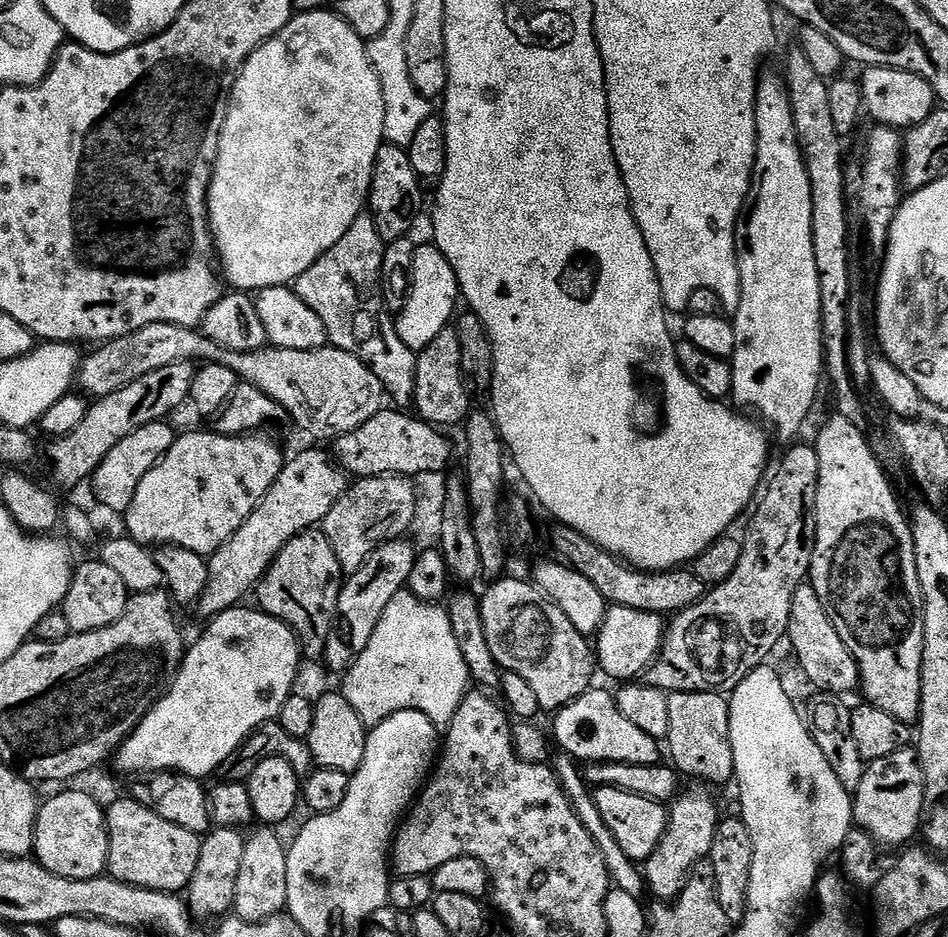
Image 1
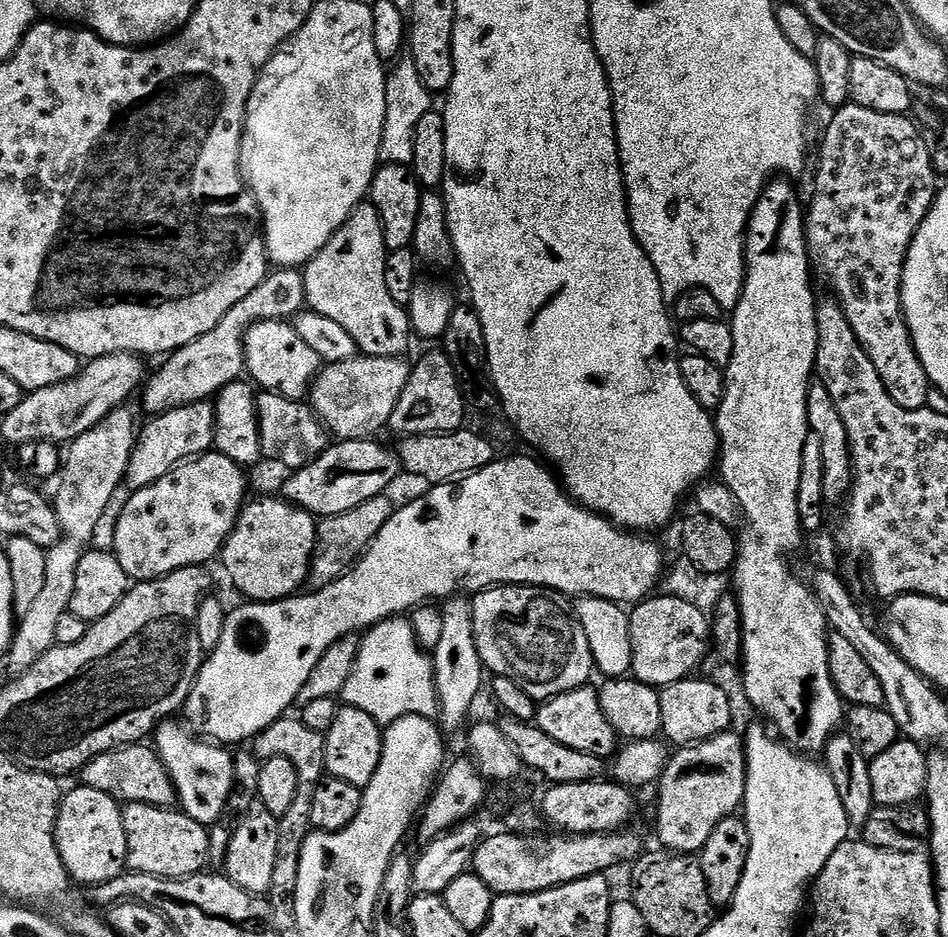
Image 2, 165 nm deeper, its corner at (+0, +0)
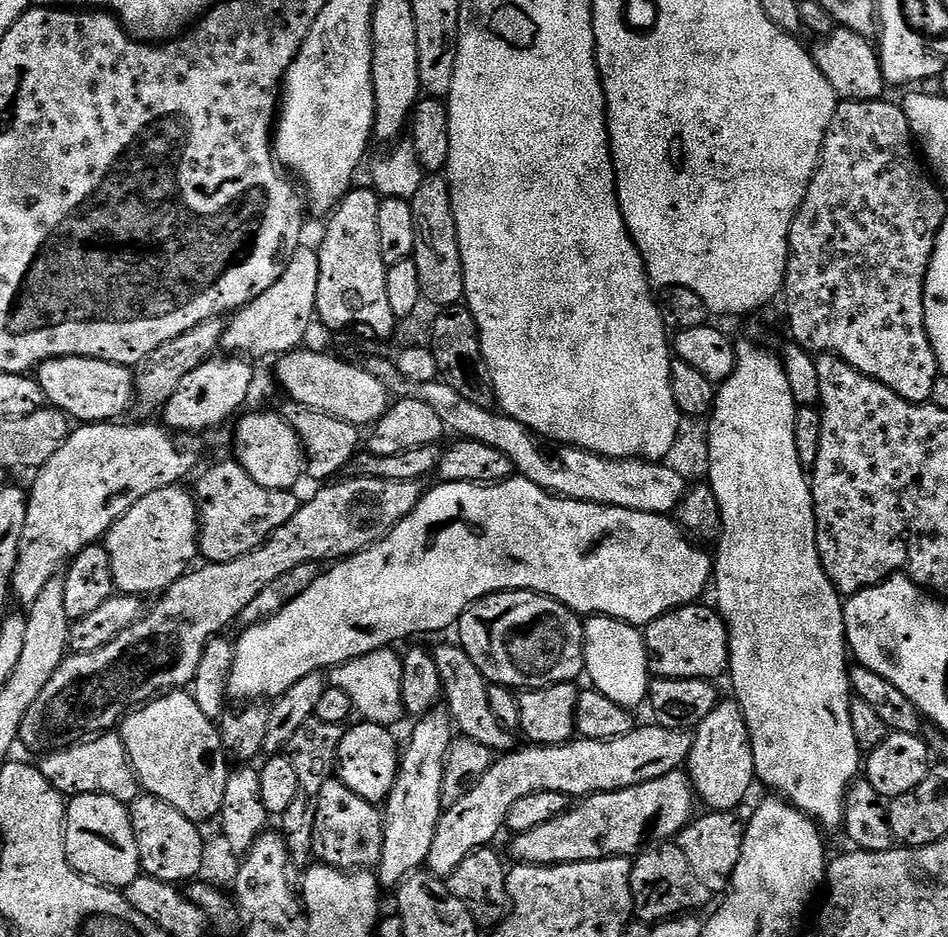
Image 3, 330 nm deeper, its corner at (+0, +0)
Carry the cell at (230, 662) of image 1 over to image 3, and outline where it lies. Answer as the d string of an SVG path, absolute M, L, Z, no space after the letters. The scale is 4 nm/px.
M513 478L510 480L502 480L499 484L481 484L479 482L473 482L470 484L446 484L443 482L437 483L437 488L432 488L423 493L418 502L418 506L408 515L406 518L402 518L402 522L398 522L398 526L394 526L394 530L390 530L390 534L386 534L376 544L372 544L369 548L363 548L360 552L355 552L352 556L345 556L343 560L333 563L332 568L321 574L315 582L310 586L310 590L306 590L302 594L298 594L298 598L294 598L288 605L286 605L281 612L274 614L269 620L263 620L260 624L253 624L243 629L244 633L241 634L240 640L235 641L236 645L236 657L234 658L234 666L232 667L232 673L228 679L228 695L235 698L237 696L240 702L268 702L273 698L280 697L284 692L290 690L292 686L299 679L306 678L307 675L314 675L319 673L324 668L329 670L335 669L337 666L356 660L360 656L365 656L371 652L377 652L379 648L392 648L396 646L399 640L408 640L411 636L420 636L423 632L444 632L448 627L455 625L459 621L461 614L472 605L478 603L478 601L484 599L485 596L493 596L495 592L510 592L513 590L523 590L526 592L540 592L543 596L551 596L553 600L557 600L560 604L565 604L567 608L572 609L573 612L579 614L581 617L589 618L594 616L608 616L610 619L620 620L624 624L633 626L647 626L650 622L654 622L660 616L664 616L668 612L672 612L675 608L683 608L685 604L695 604L701 599L700 596L704 591L709 591L710 581L714 576L714 560L711 555L708 556L703 552L703 547L697 546L695 543L690 542L689 537L685 533L681 532L676 526L675 519L669 518L664 514L657 514L655 512L635 512L634 510L626 510L625 508L611 508L605 504L587 504L581 500L570 500L567 498L561 498L559 495L546 492L544 489L534 486L534 482L523 478Z

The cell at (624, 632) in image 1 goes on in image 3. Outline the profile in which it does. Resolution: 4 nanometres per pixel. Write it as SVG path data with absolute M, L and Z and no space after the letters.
M704 602L685 604L672 612L660 616L643 629L645 646L648 651L648 666L653 677L662 680L711 680L715 681L729 671L728 667L728 625L715 607L707 608Z

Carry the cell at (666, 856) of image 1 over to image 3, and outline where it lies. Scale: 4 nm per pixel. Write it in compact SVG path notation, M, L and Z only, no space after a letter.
M721 699L694 730L692 749L686 765L695 799L713 812L732 812L743 802L757 783L750 730L735 699Z

